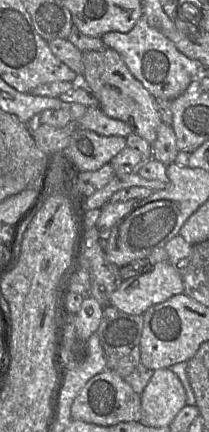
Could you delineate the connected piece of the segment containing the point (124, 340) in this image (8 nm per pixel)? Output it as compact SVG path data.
M112 305L103 308L102 318L96 334L105 354L107 369L119 374L141 396L154 373L154 370L148 369L142 364L140 358L143 316L127 314Z

